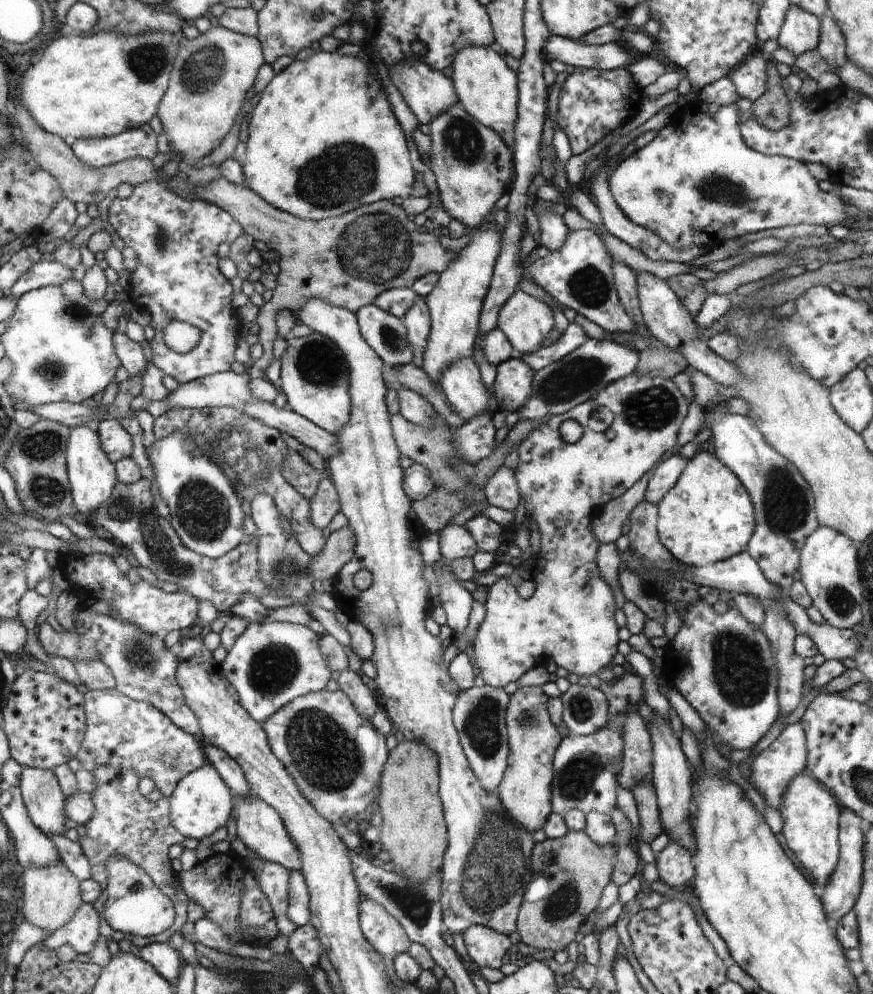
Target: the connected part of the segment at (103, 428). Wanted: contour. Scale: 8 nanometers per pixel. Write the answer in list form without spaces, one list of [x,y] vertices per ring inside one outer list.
[[[120,419],[102,421],[96,428],[100,433],[104,452],[108,454],[108,458],[112,459],[112,462],[119,463],[121,460],[134,456],[134,436],[124,428]]]

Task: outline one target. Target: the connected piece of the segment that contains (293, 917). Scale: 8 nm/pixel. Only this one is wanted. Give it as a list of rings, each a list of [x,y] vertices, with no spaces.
[[[290,871],[288,880],[288,910],[287,915],[292,924],[304,926],[311,920],[310,891],[307,881],[301,871]]]

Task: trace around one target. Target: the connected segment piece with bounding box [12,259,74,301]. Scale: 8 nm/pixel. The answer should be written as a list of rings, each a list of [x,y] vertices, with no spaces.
[[[40,259],[36,266],[28,274],[24,274],[20,278],[20,282],[14,286],[12,298],[19,301],[24,294],[32,290],[46,288],[46,286],[54,284],[62,286],[70,278],[74,278],[74,271],[71,271],[68,266],[64,266],[58,261]]]

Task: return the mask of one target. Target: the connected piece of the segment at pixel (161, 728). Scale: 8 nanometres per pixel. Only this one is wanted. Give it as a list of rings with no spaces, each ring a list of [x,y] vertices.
[[[118,689],[89,690],[86,694],[88,730],[78,759],[88,770],[116,766],[149,777],[164,797],[171,798],[183,778],[208,763],[203,741],[180,728],[159,708],[137,701]]]

